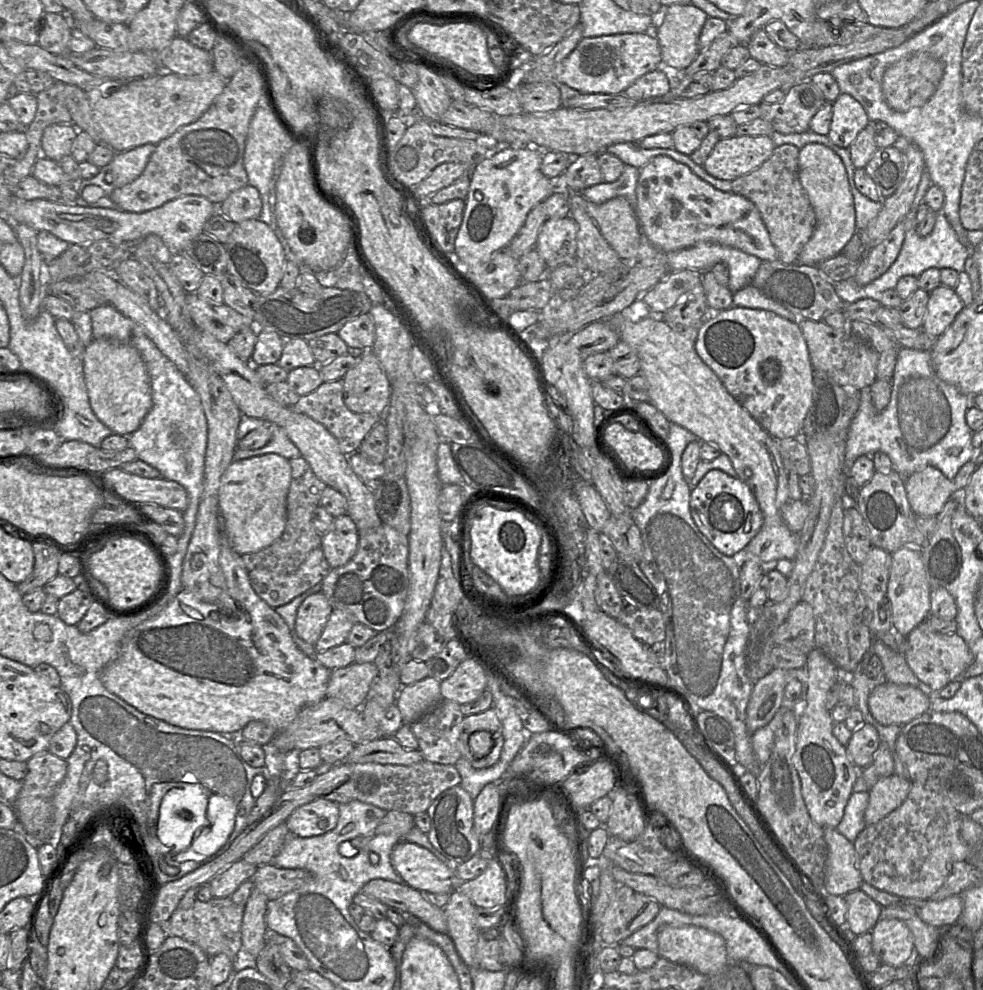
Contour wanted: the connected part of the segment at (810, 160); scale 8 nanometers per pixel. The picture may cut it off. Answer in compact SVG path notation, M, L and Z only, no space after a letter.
M810 143L800 149L799 179L816 215L816 226L810 240L802 248L793 264L818 266L842 253L845 245L857 232L855 207L847 172L840 157L830 148Z

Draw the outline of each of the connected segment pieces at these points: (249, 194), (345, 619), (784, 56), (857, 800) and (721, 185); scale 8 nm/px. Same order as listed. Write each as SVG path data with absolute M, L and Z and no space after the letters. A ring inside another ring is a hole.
M247 184L233 191L218 206L218 211L235 224L257 219L262 211L262 199L258 189Z
M333 609L322 634L315 643L316 652L323 652L347 642L354 624L353 616L341 609Z
M758 29L746 44L750 57L761 64L771 67L784 67L791 52L777 46L766 34L764 29Z
M852 792L844 809L841 822L835 828L847 840L854 843L866 827L864 813L869 802L869 792Z
M623 142L610 145L605 152L614 154L624 164L636 168L644 167L654 157L665 155L671 159L688 166L691 171L705 182L722 192L732 191L732 181L721 180L711 176L704 168L696 164L688 155L678 152L675 148L645 149L635 142Z

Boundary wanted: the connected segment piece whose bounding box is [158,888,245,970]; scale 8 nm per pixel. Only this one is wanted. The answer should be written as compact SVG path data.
M190 888L188 891L184 894L182 899L180 900L176 910L173 912L171 917L166 923L158 923L158 924L164 924L164 929L166 932L166 938L168 936L177 936L180 937L188 942L191 942L197 946L199 946L209 957L215 956L217 954L225 954L229 958L231 958L235 962L235 970L236 968L244 963L244 950L243 950L243 944L242 944L242 936L241 936L241 926L242 926L242 919L243 919L243 914L244 914L244 907L245 906L240 906L236 903L234 903L231 899L231 897L226 897L226 898L212 898L211 900L207 902L202 902L197 899L197 891L198 888Z

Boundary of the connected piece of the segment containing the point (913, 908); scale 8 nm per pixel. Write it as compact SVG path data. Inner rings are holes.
M864 880L860 889L882 907L901 907L939 928L948 928L957 923L963 911L961 895L952 895L942 900L902 897L877 889Z

